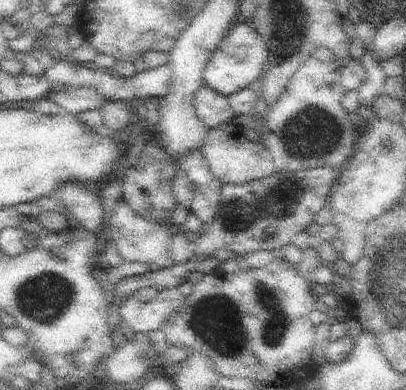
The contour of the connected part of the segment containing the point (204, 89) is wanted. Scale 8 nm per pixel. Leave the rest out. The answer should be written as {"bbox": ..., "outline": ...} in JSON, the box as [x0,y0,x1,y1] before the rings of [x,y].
{"bbox":[194,84,237,129],"outline":[[[205,84],[195,93],[194,107],[197,116],[208,129],[228,125],[231,120],[237,118],[228,96],[215,92]]]}

